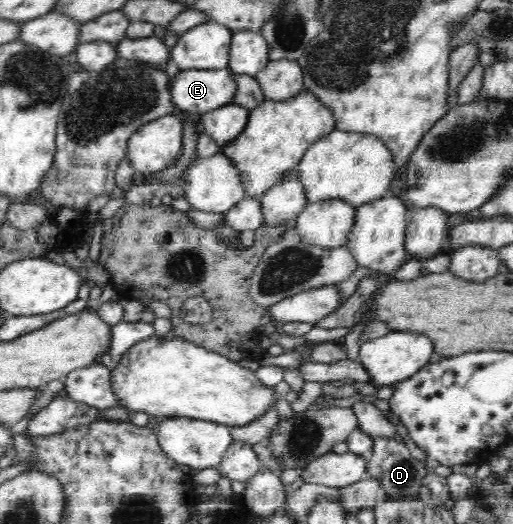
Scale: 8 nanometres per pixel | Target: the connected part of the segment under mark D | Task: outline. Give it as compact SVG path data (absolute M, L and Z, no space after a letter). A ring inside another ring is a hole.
M376 437L371 450L371 459L366 462L365 475L361 479L373 478L378 481L384 499L403 501L403 499L417 499L422 479L429 469L425 463L413 458L404 442L397 442L387 437Z

